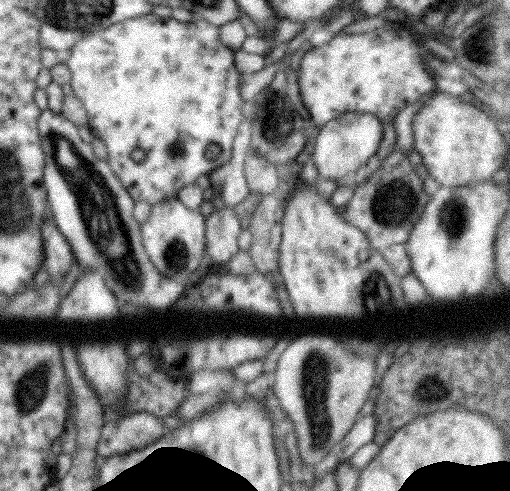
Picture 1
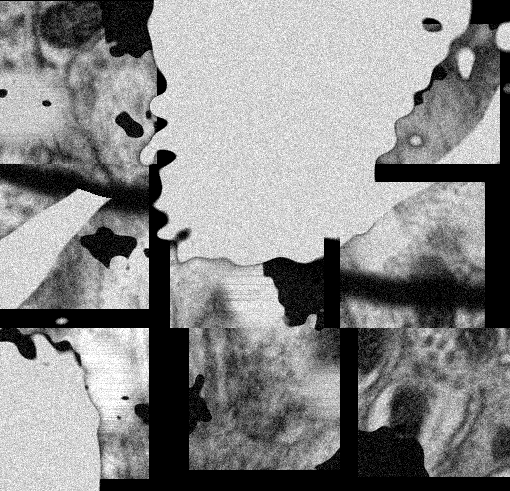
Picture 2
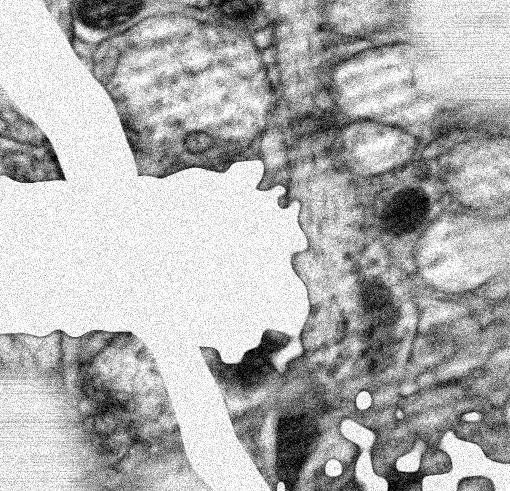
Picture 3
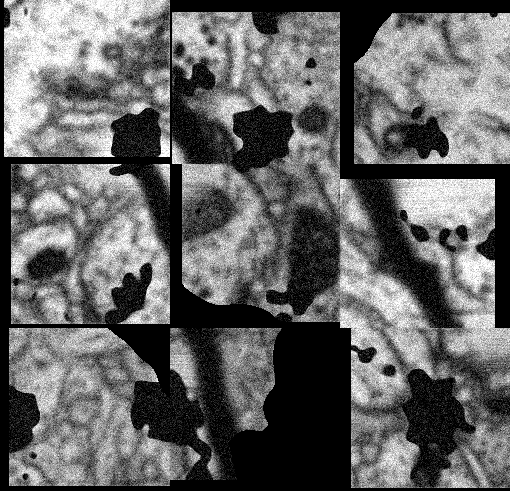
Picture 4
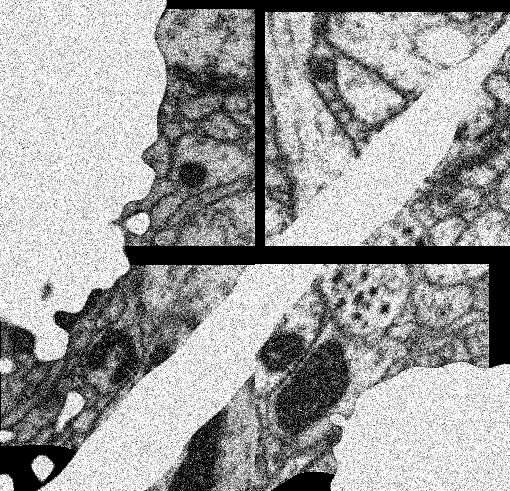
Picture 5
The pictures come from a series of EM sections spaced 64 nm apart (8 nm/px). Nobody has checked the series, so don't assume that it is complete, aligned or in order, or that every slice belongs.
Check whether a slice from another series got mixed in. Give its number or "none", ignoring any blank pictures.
none

